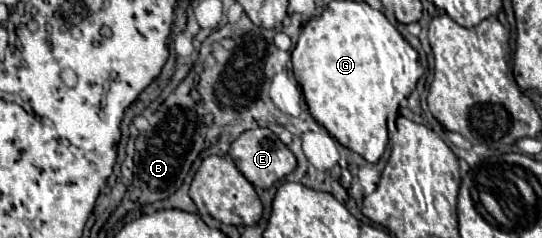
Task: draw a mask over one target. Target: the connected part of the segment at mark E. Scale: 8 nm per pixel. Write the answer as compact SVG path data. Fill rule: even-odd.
M262 127L244 131L238 139L234 139L228 155L232 157L236 167L242 171L242 175L252 185L262 187L262 189L272 187L276 181L280 181L282 177L286 177L288 173L292 173L296 169L296 157L292 155L292 151L270 129L262 129Z

